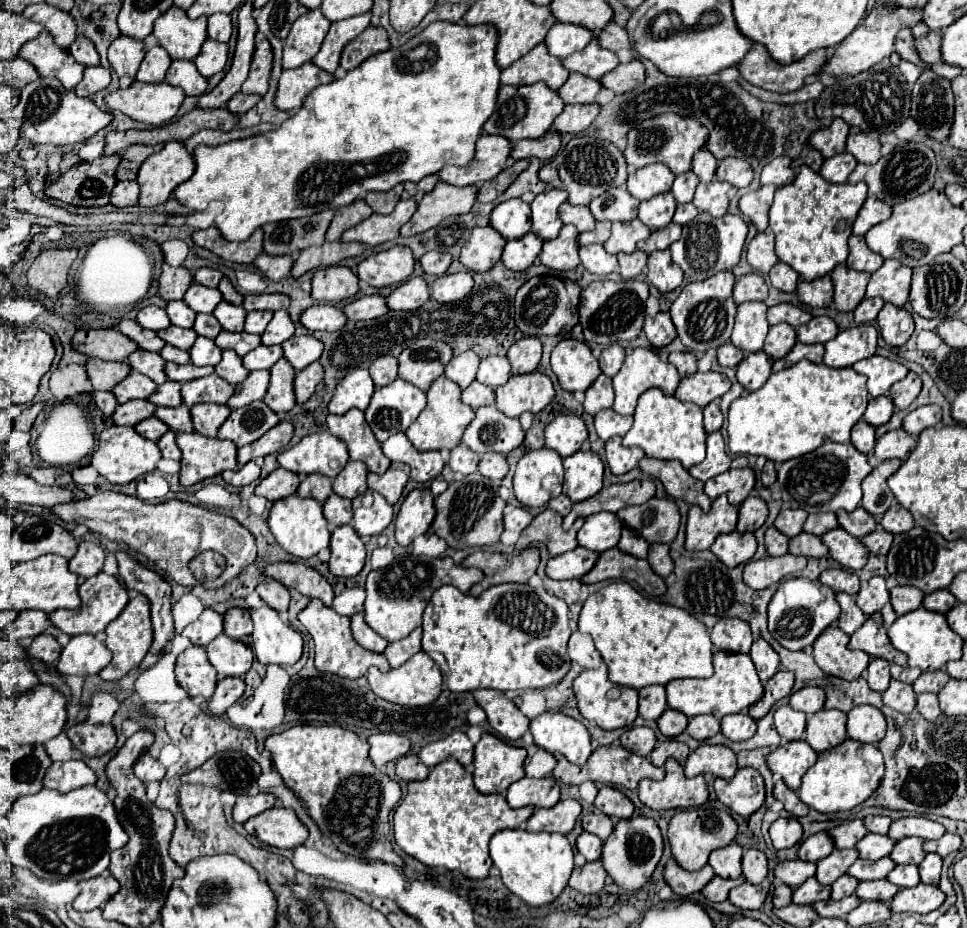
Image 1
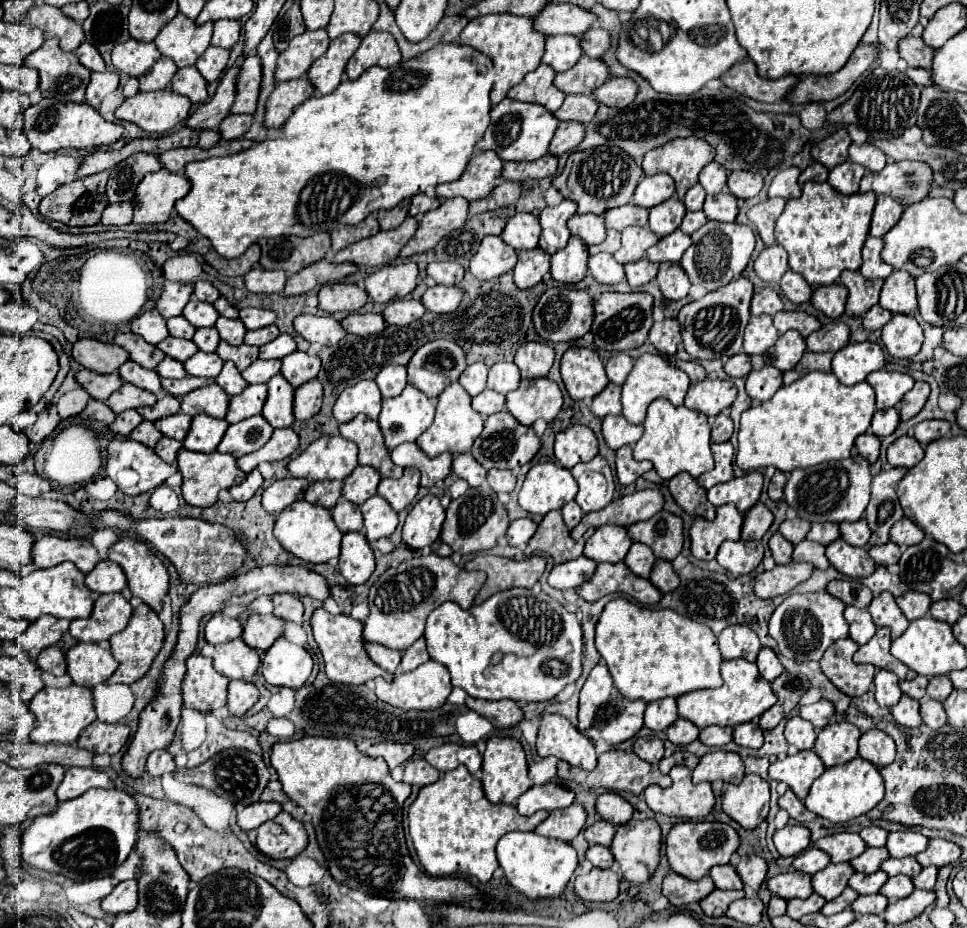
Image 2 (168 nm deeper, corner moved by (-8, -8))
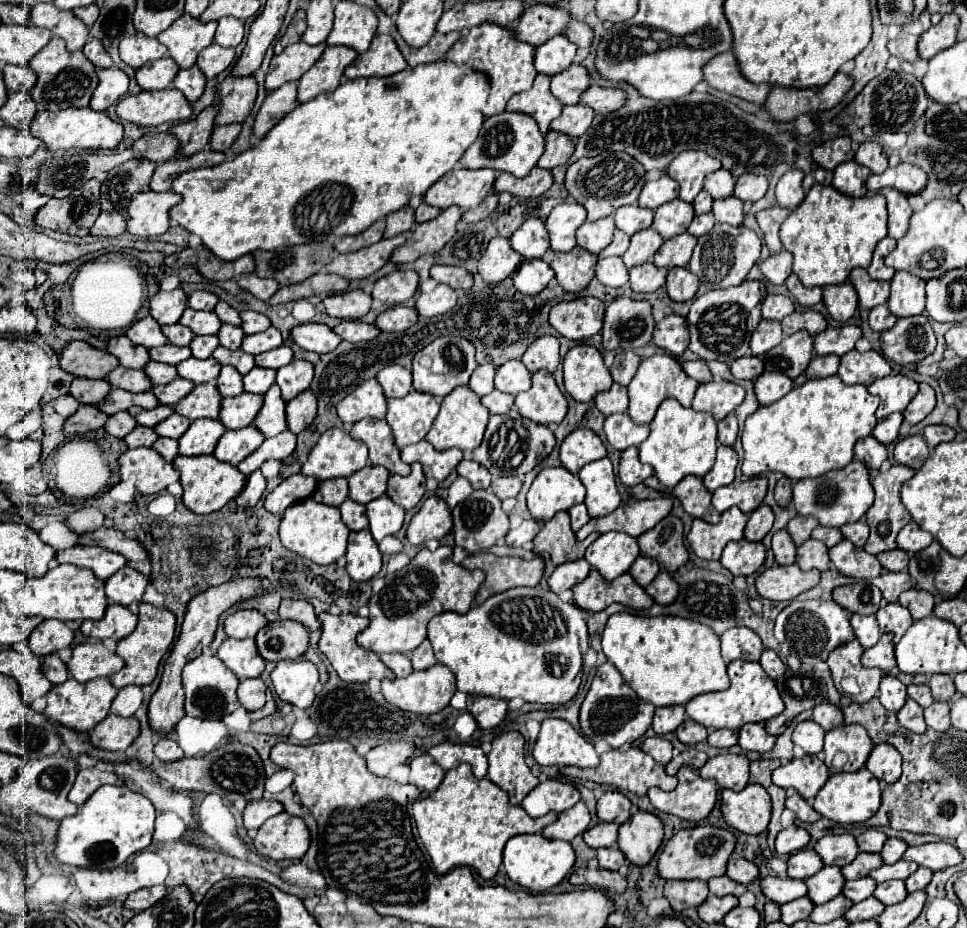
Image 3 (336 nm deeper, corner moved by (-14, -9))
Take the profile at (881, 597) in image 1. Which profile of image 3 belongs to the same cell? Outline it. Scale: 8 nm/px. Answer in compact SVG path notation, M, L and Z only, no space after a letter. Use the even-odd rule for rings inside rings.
M902 604L880 606L880 610L876 614L876 620L878 620L880 632L892 632L894 634L894 642L900 642L900 638L906 634L910 624L914 622L910 612Z

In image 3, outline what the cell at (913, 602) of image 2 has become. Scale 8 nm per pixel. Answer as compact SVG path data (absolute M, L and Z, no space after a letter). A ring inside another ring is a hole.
M916 588L902 592L898 602L910 610L914 620L926 618L928 614L932 614L932 608L934 608L934 596L930 592L916 590Z

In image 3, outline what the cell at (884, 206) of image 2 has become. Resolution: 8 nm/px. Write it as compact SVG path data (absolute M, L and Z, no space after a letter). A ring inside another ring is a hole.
M894 188L878 190L888 200L888 236L900 240L908 232L908 220L912 216L912 208L908 204L906 194Z

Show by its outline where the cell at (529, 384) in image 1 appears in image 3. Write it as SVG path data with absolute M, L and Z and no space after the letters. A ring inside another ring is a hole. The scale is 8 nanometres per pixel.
M546 370L532 374L532 388L516 396L518 412L538 424L562 422L568 412L568 402L554 382L554 376Z

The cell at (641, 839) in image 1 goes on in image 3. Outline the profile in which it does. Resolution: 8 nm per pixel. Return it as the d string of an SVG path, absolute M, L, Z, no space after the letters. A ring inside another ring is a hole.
M634 812L618 830L618 848L624 856L636 864L646 866L662 844L662 822L656 814Z

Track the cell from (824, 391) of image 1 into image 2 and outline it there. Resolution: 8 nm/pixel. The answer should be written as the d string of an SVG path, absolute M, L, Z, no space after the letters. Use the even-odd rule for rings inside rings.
M806 373L792 385L782 385L772 399L742 413L736 465L744 471L774 465L790 473L792 469L846 459L856 437L868 431L874 411L874 389L866 381L848 387L838 383L834 373Z

